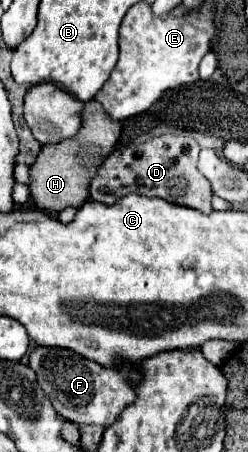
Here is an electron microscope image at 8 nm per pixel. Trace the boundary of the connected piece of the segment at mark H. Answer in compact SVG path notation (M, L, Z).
M91 99L83 105L81 111L81 131L73 139L63 139L61 143L47 143L41 147L35 163L29 167L31 199L43 211L63 211L65 207L81 207L89 197L89 181L95 177L103 159L111 153L113 145L119 139L121 125L103 111L101 103Z

